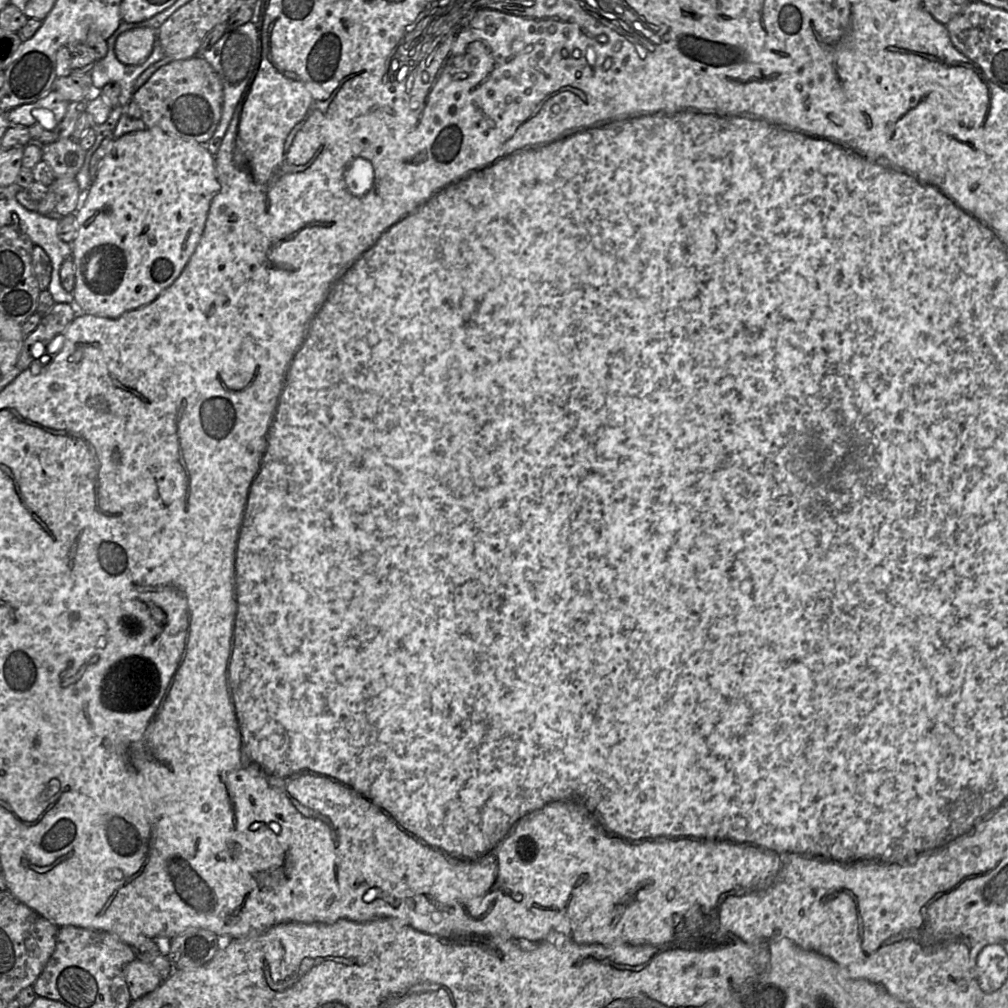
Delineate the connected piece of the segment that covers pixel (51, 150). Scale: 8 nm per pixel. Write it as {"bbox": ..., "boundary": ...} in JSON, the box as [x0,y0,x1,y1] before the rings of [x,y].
{"bbox":[40,138,87,178],"boundary":[[[72,138],[40,146],[42,161],[49,165],[55,178],[76,177],[84,164],[87,151]]]}

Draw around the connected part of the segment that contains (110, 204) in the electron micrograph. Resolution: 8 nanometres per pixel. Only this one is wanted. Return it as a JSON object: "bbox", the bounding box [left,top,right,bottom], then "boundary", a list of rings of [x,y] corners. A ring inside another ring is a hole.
{"bbox":[71,128,218,318],"boundary":[[[146,128],[115,139],[92,185],[82,195],[81,208],[75,213],[77,231],[71,242],[71,257],[75,277],[73,304],[77,311],[96,317],[119,318],[158,299],[193,256],[218,190],[215,157],[204,144],[184,140],[158,128]]]}

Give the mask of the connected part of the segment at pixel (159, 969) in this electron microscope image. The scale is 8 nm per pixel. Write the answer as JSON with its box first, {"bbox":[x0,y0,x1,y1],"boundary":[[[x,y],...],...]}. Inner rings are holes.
{"bbox":[124,954,172,1000],"boundary":[[[158,954],[152,961],[134,959],[124,968],[124,976],[132,1000],[137,1000],[154,991],[172,973],[167,956]]]}

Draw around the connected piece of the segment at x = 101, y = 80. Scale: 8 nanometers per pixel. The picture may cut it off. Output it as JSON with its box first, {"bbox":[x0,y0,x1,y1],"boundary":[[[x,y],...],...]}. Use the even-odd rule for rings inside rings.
{"bbox":[91,21,171,106],"boundary":[[[122,21],[119,27],[106,40],[108,46],[107,54],[101,60],[96,61],[91,72],[91,78],[95,91],[101,91],[109,82],[119,83],[121,93],[118,99],[118,106],[127,106],[133,97],[136,79],[154,63],[162,62],[165,65],[171,59],[165,55],[157,38],[150,56],[142,64],[134,66],[124,65],[115,55],[114,44],[120,34],[136,28],[136,25],[135,23]]]}

